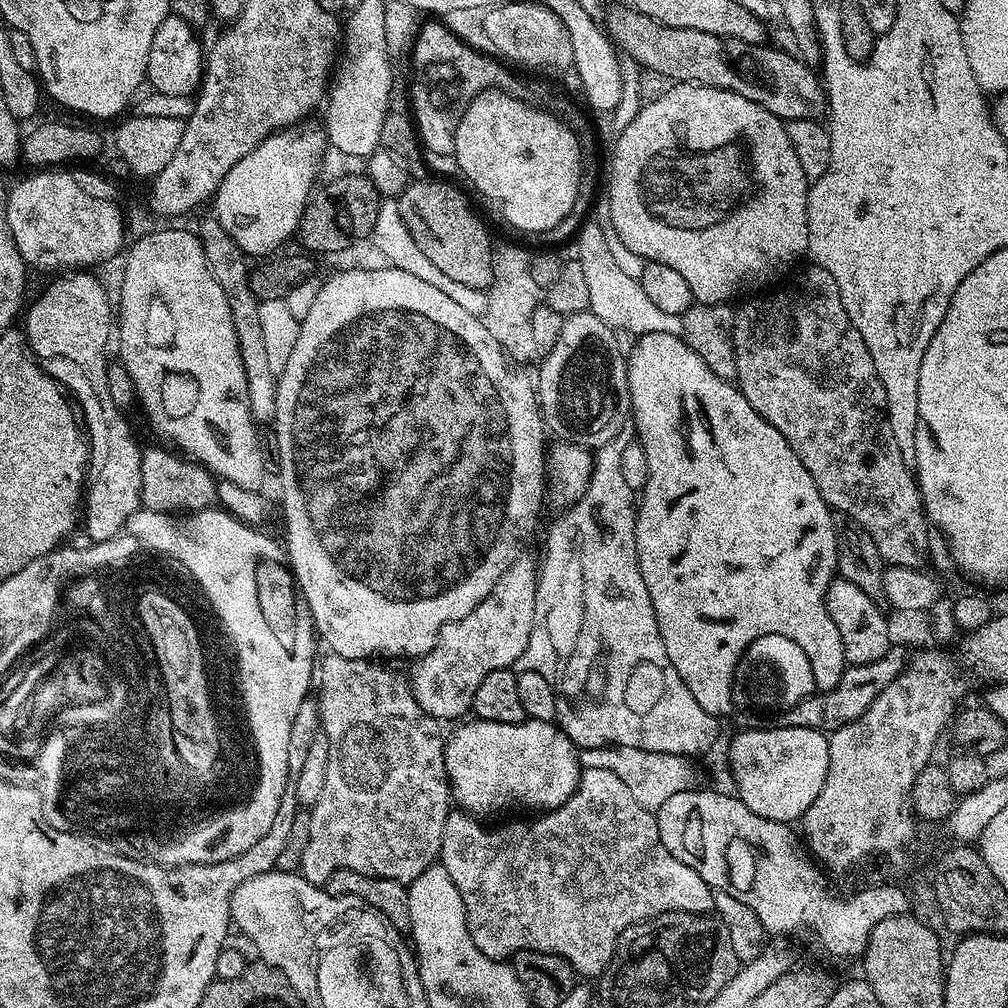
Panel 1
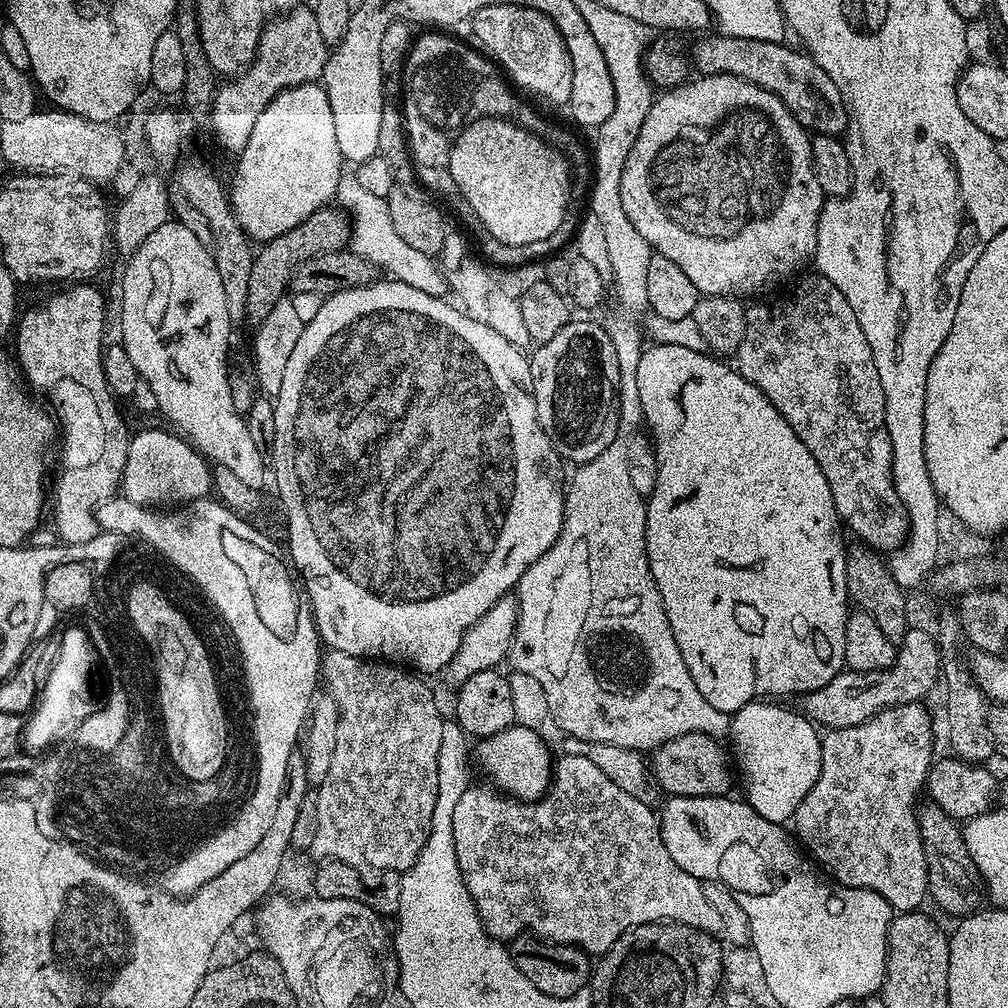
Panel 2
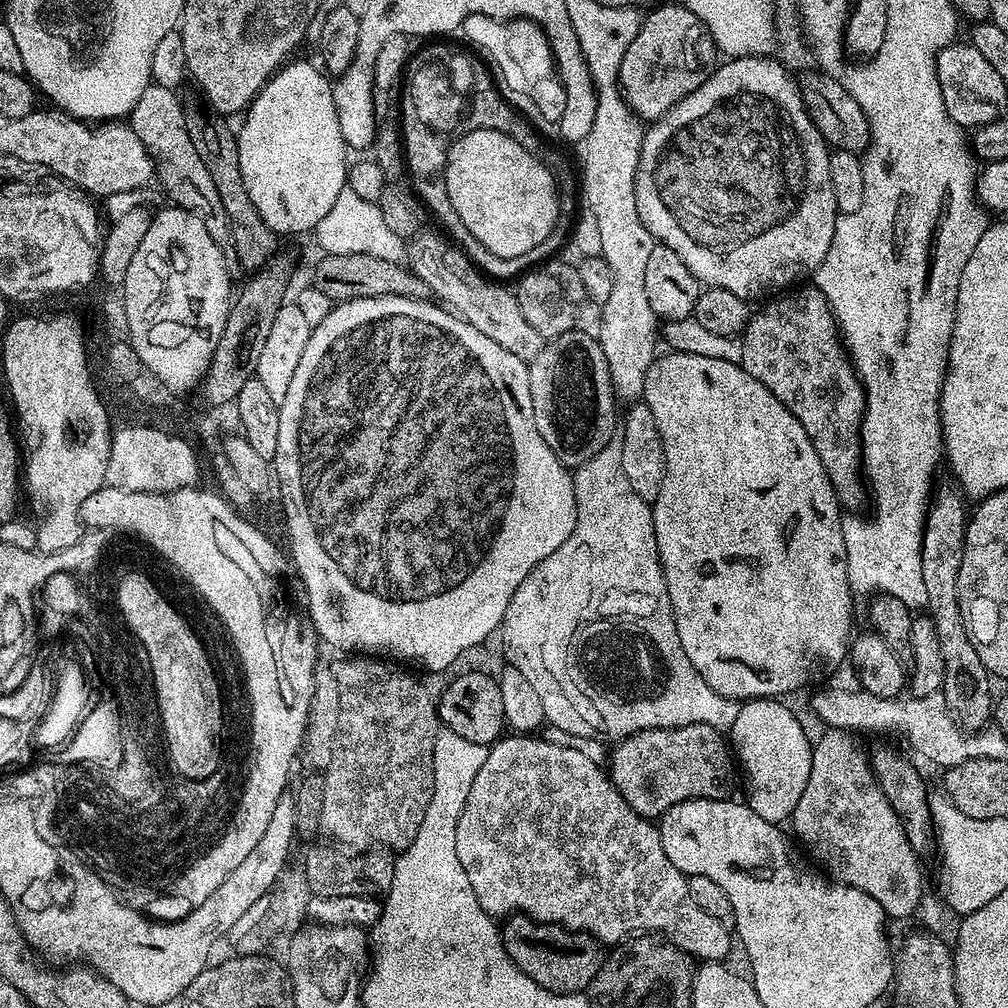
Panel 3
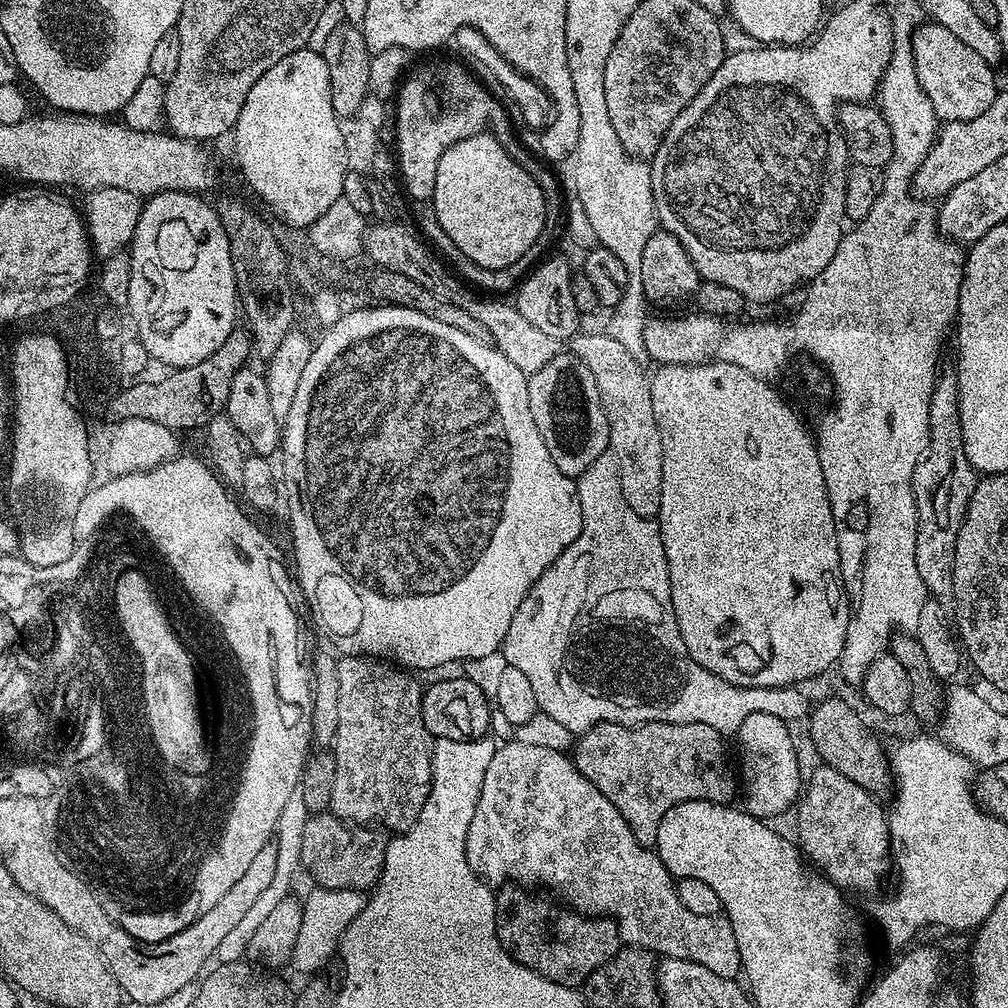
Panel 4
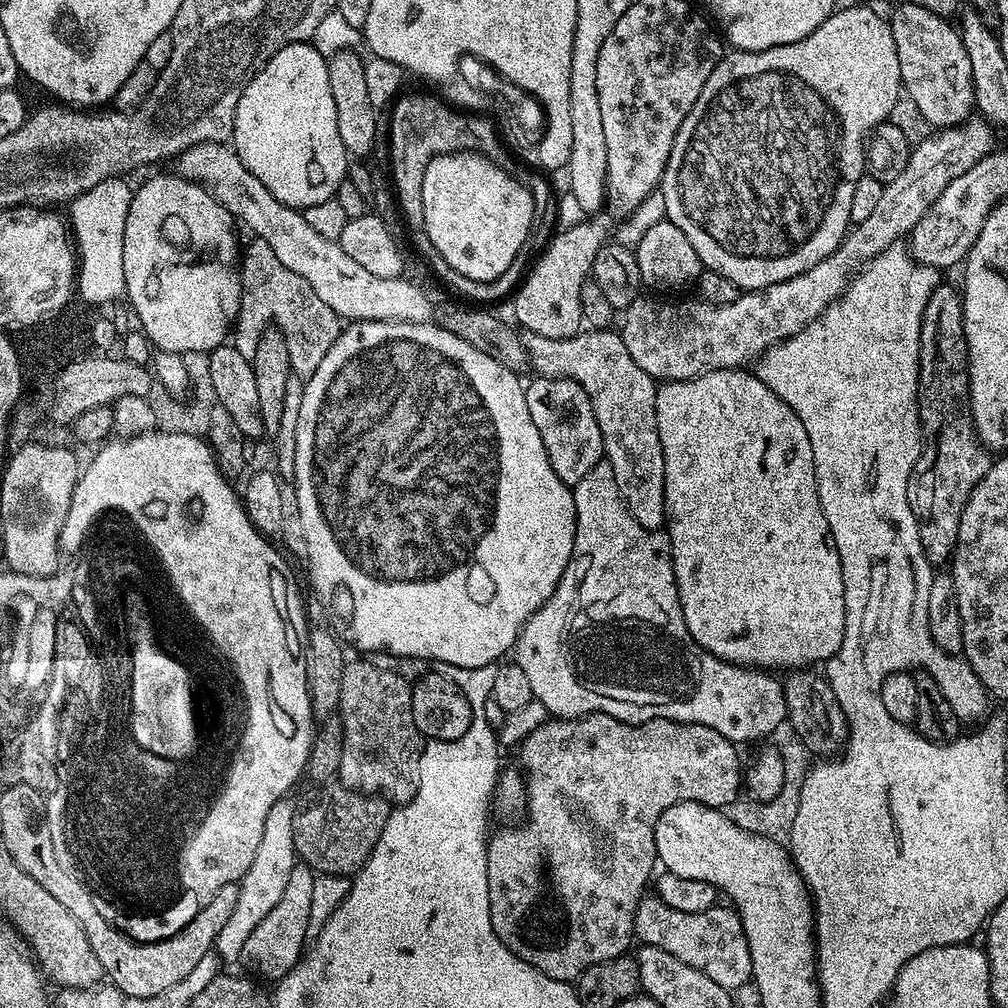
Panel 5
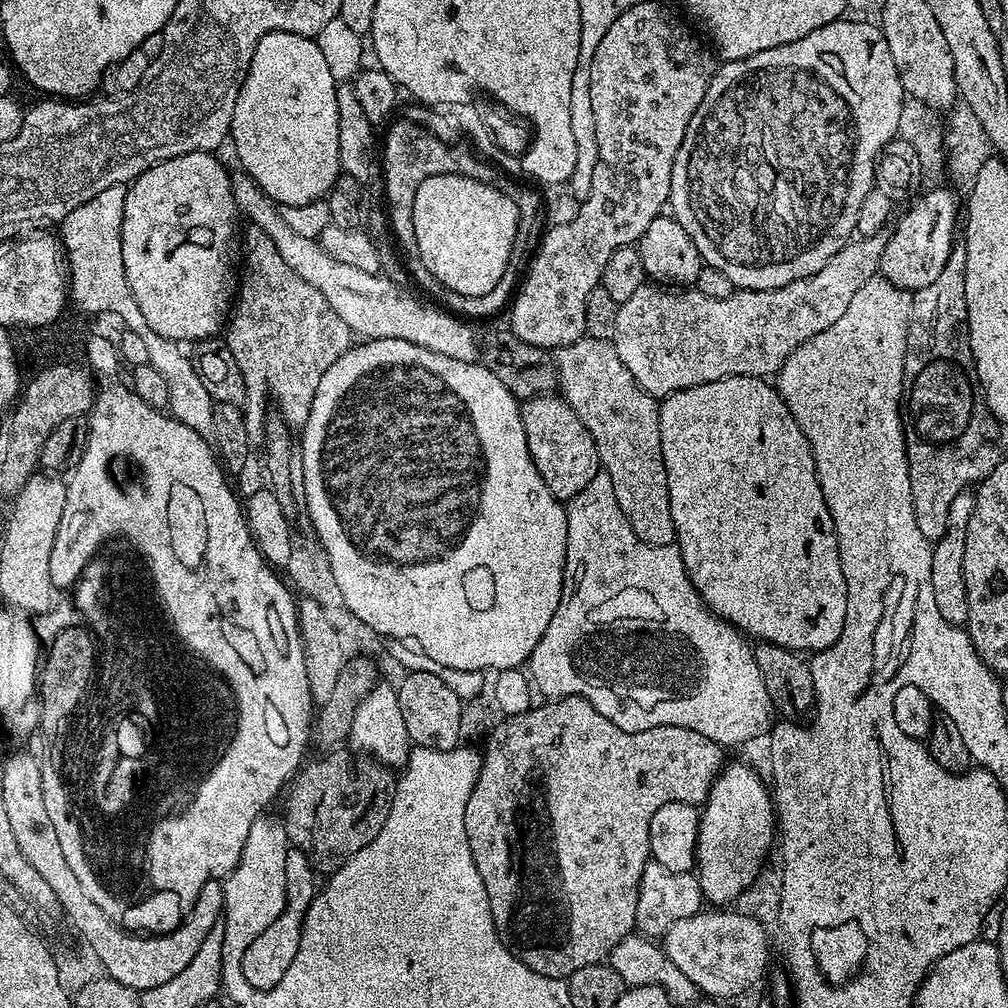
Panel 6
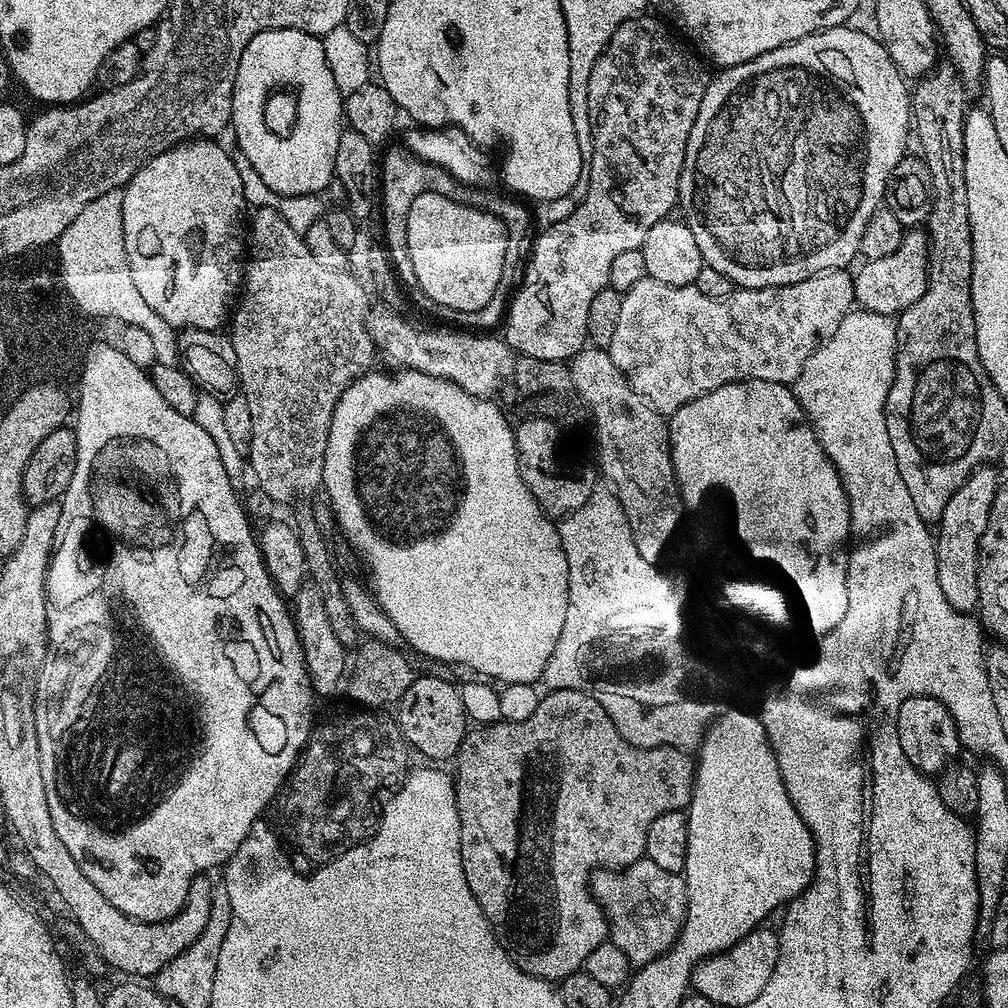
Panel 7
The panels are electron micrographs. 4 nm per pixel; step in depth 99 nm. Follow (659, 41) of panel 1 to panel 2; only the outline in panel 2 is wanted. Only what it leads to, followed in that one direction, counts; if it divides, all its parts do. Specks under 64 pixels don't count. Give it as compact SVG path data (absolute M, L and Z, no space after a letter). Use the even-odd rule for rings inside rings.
M723 34L715 35L705 35L705 40L693 52L691 49L690 60L700 76L737 76L762 90L770 90L770 94L778 97L809 133L839 137L847 129L848 115L842 94L838 94L838 86L834 86L830 74L826 74L807 51L795 52L784 42L734 40Z

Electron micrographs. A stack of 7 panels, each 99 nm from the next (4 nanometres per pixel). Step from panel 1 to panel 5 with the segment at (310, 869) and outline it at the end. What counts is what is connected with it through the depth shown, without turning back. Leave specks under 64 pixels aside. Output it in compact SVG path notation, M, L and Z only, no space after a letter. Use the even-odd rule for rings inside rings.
M349 659L344 666L341 682L341 696L338 709L338 719L344 728L344 745L342 751L344 754L343 763L343 779L346 786L356 785L356 788L364 787L366 789L380 789L388 792L389 801L396 806L408 804L412 801L413 787L418 786L416 773L416 750L420 747L417 743L417 735L420 733L418 726L414 726L414 710L412 709L412 684L403 680L398 674L392 673L390 670L382 670L369 663L367 659L362 660Z

